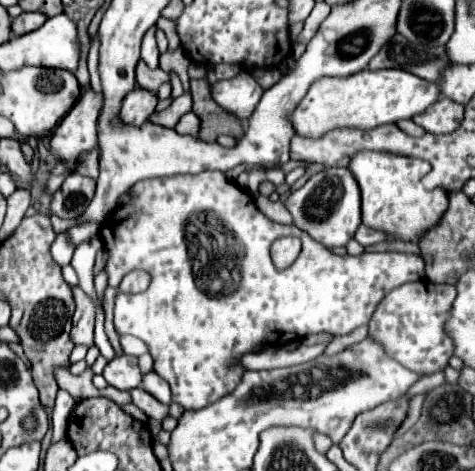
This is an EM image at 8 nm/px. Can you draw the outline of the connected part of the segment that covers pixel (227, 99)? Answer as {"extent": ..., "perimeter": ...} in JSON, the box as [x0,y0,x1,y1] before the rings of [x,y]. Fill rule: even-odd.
{"extent":[212,72,264,124],"perimeter":[[[240,72],[230,80],[220,80],[212,84],[212,98],[216,100],[216,104],[236,114],[244,124],[260,102],[262,92],[264,90],[248,72]]]}

